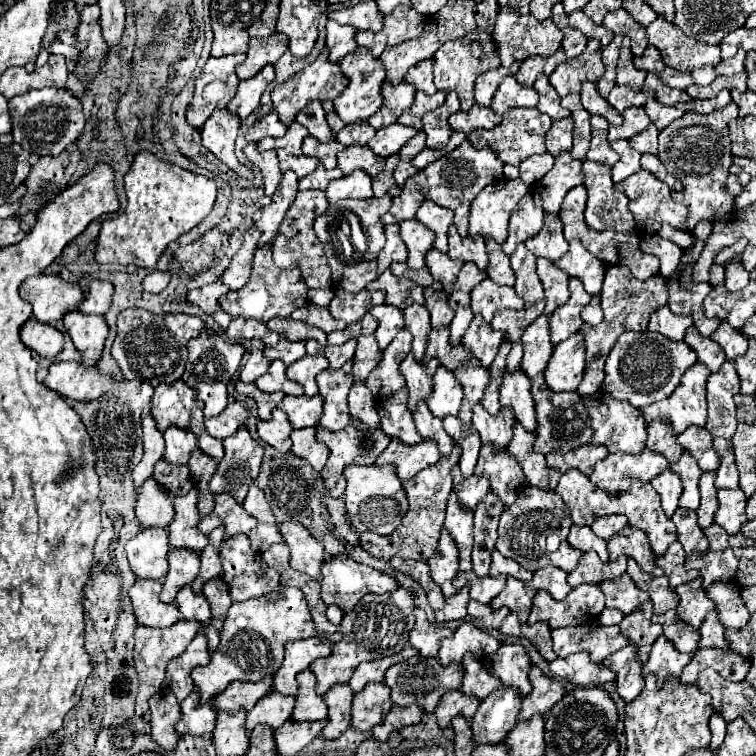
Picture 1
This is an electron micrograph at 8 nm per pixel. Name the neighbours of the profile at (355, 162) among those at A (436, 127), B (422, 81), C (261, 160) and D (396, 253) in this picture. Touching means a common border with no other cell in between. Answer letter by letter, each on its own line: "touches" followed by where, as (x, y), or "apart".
A: apart
B: apart
C: apart
D: apart

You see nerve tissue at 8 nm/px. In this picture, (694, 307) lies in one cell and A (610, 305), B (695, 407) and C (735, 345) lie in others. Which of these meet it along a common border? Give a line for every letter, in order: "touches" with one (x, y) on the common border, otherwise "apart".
A: touches (667, 291)
B: apart
C: touches (716, 328)

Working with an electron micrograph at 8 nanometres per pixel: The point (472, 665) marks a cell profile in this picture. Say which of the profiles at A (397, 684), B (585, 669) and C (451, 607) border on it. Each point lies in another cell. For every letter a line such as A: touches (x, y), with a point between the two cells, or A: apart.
A: touches (463, 674)
B: apart
C: apart

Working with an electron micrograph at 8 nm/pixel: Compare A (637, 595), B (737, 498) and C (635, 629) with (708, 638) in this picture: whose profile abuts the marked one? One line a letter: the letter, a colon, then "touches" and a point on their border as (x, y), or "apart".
A: apart
B: apart
C: apart

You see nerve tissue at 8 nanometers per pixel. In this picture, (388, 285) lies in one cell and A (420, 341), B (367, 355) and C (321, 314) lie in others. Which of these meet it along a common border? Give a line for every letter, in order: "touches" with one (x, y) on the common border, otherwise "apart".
A: touches (413, 303)
B: apart
C: apart

